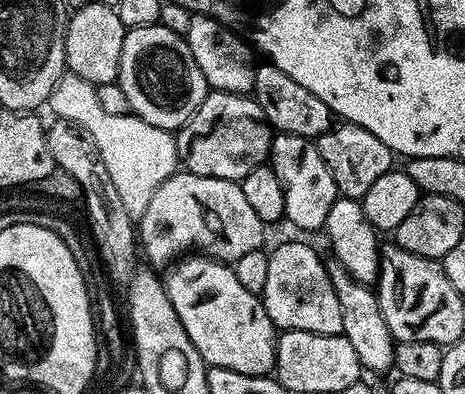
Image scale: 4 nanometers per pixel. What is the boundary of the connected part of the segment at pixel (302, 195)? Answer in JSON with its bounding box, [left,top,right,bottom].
[268,133,339,231]

